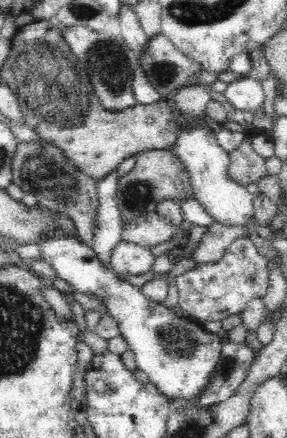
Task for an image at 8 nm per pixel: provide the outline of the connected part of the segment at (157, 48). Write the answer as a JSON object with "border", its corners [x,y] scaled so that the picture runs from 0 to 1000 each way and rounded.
{"border":[[[564,73],[526,84],[509,112],[481,126],[484,153],[516,167],[523,189],[557,210],[564,228],[589,228],[620,203],[672,194],[669,171],[704,160],[700,148],[641,126]]]}

